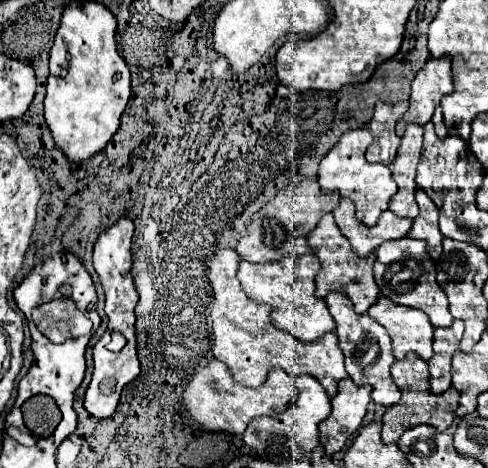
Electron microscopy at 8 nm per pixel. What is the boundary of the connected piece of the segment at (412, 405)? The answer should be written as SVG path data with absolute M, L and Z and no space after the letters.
M413 353L401 361L395 361L391 365L391 377L395 385L401 389L401 401L393 409L387 409L383 415L383 441L385 443L399 443L399 437L417 425L433 425L437 431L445 431L453 419L455 419L455 409L459 403L459 395L455 389L447 391L445 395L433 395L429 393L429 373L427 373L427 363L413 357Z

